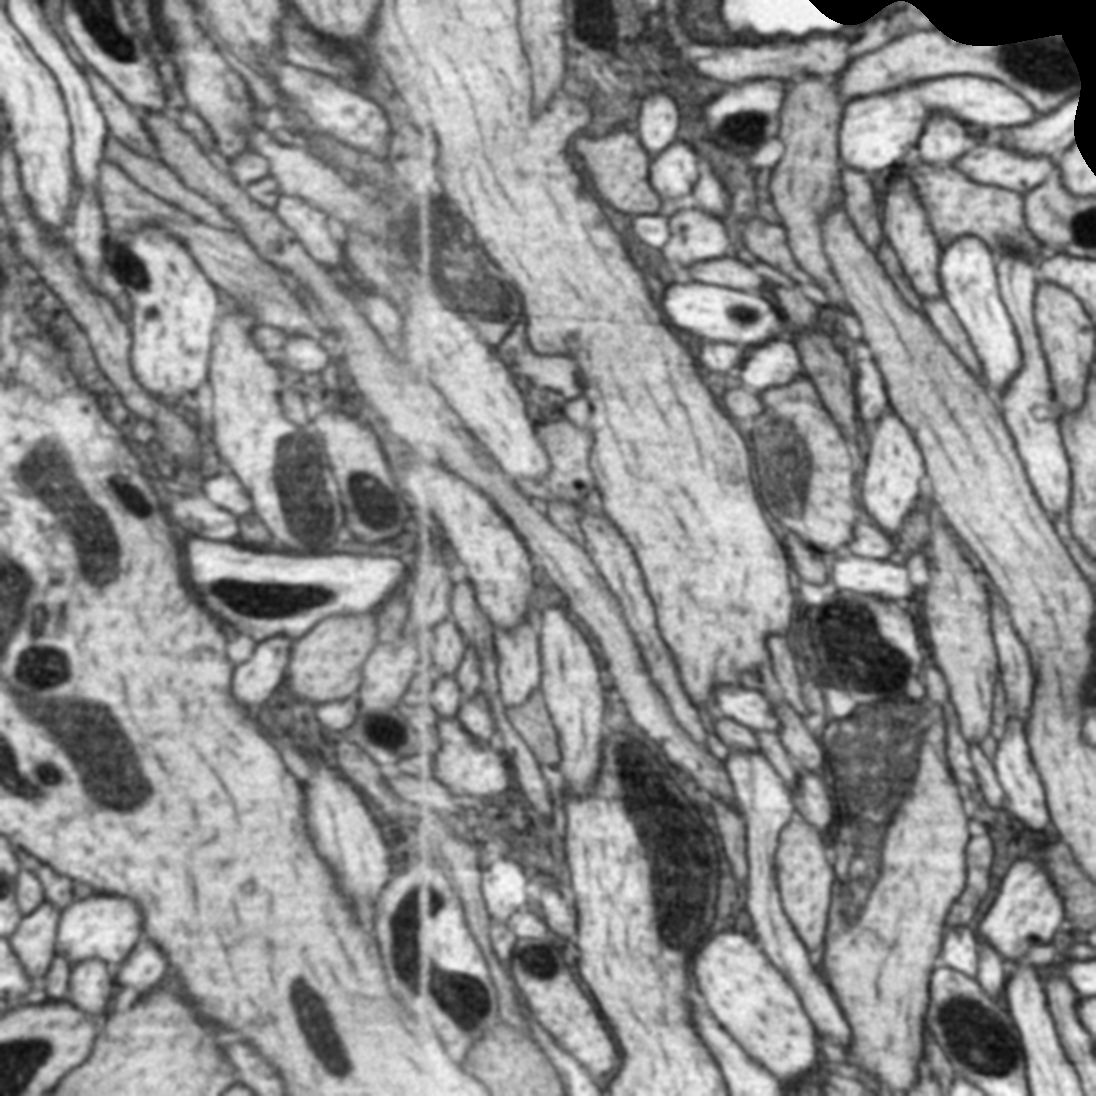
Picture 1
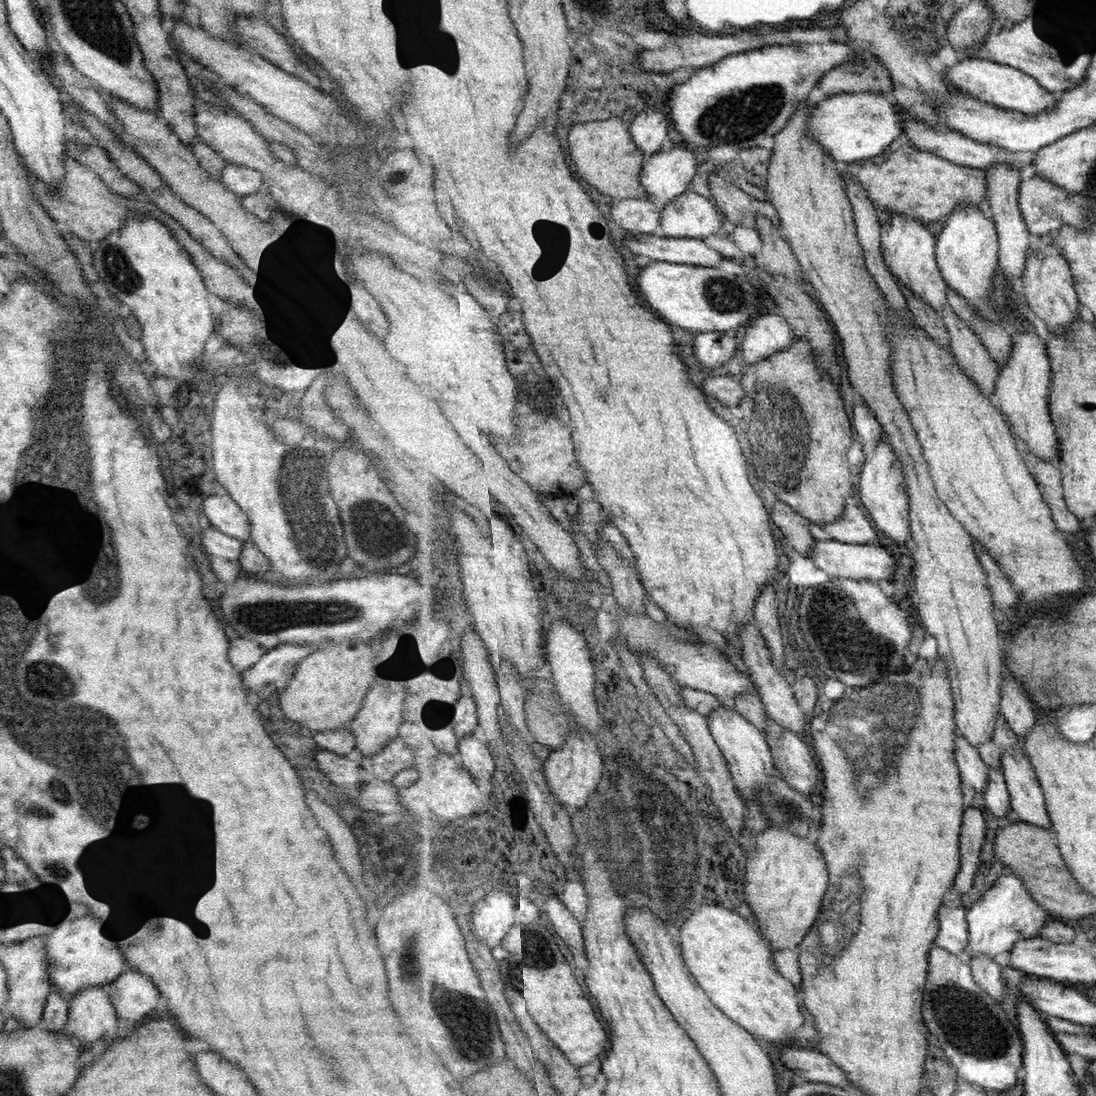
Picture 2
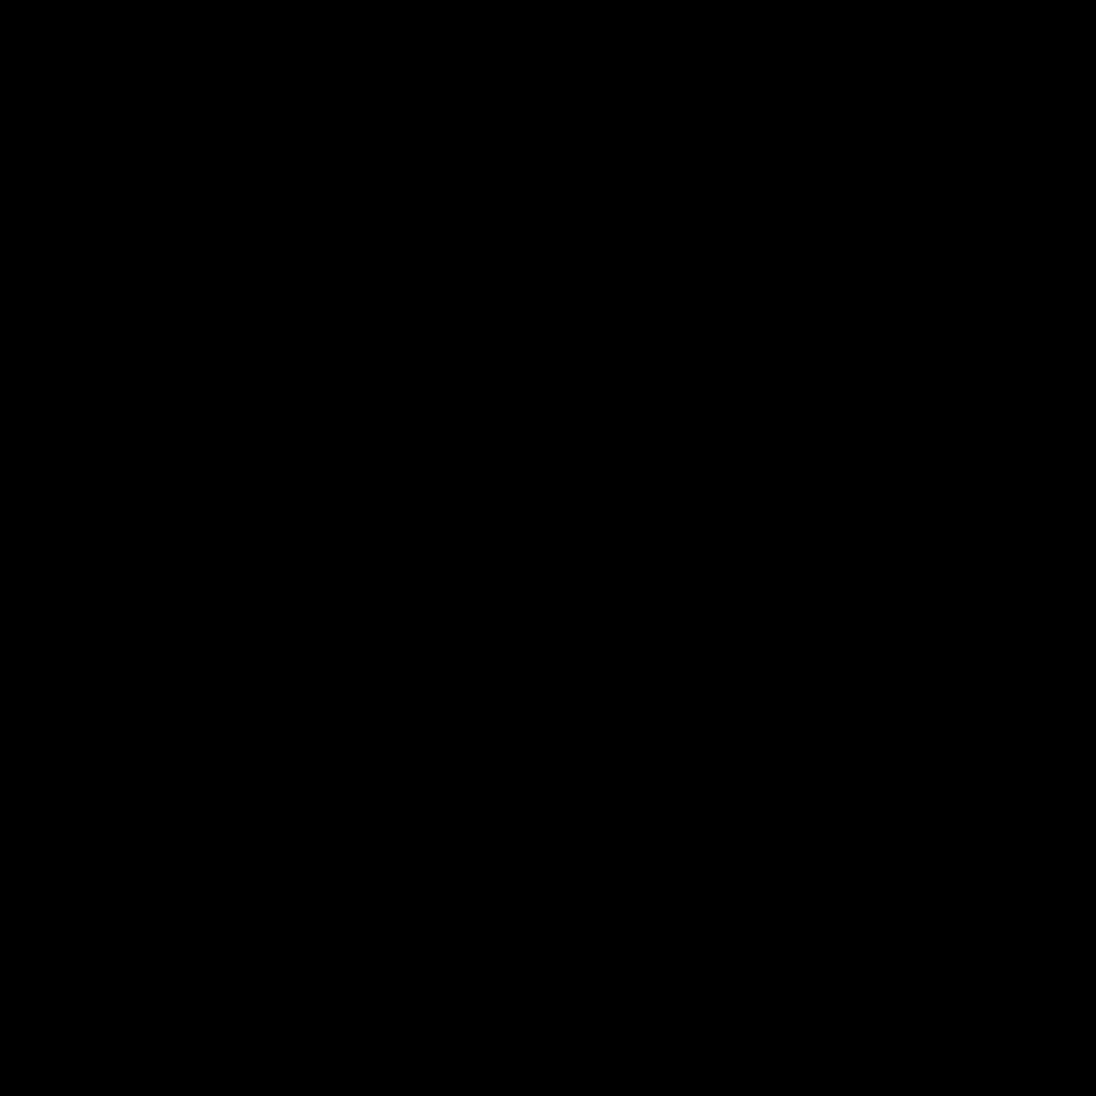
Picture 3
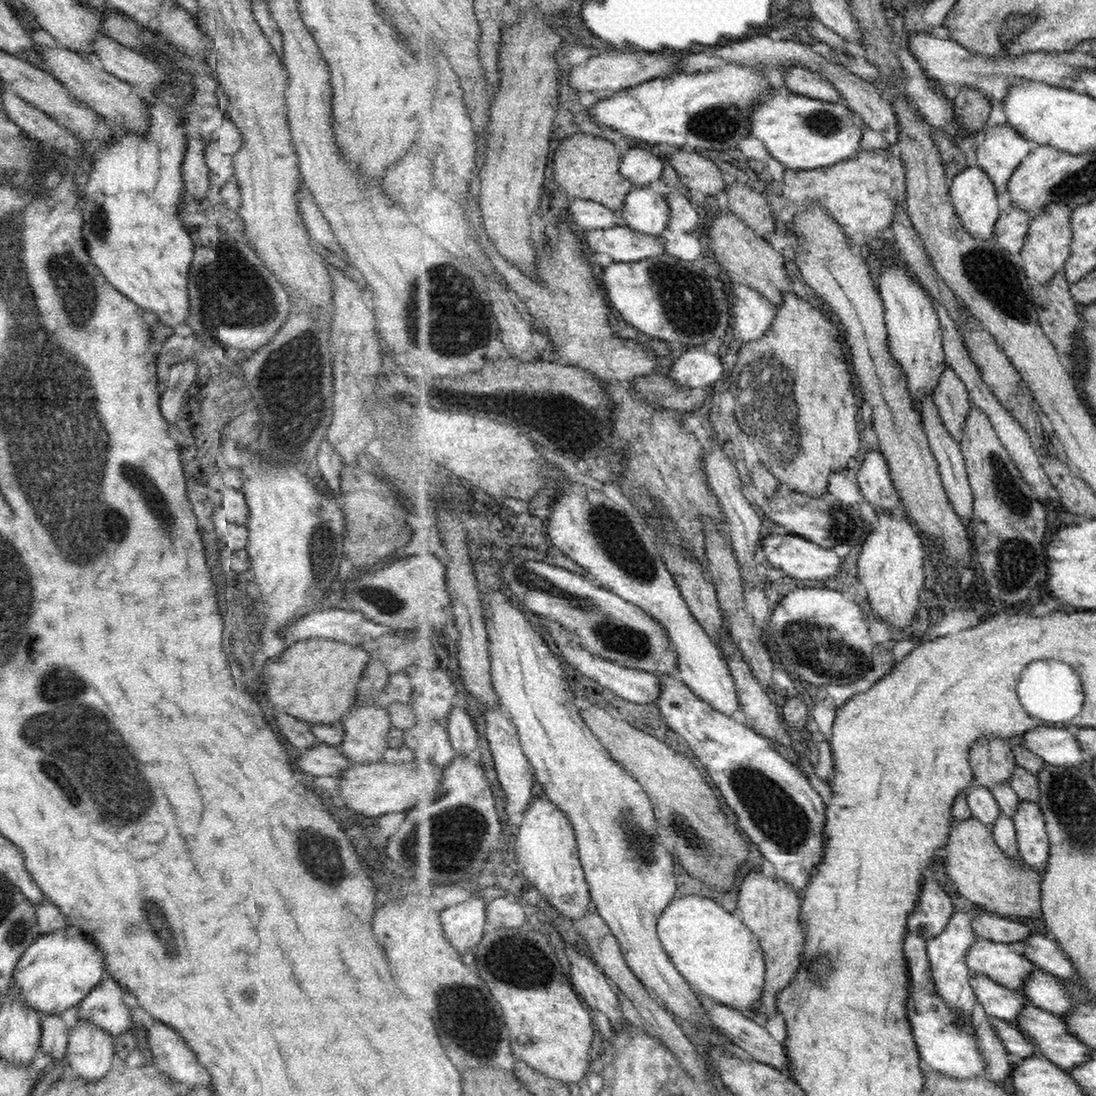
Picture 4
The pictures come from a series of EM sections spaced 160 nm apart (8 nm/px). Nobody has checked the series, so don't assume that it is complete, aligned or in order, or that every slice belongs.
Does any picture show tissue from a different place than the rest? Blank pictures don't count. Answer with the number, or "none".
none

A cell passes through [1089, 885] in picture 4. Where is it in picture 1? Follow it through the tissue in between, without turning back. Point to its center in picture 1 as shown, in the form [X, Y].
[981, 485]

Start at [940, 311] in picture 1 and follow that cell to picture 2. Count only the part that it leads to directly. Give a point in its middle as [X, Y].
[973, 357]

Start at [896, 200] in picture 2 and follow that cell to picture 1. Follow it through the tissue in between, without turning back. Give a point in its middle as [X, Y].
[958, 207]

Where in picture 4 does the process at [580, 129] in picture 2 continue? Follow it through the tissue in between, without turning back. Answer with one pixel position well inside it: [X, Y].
[586, 167]

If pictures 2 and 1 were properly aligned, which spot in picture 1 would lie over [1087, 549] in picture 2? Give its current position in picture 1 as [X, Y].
[1089, 565]

